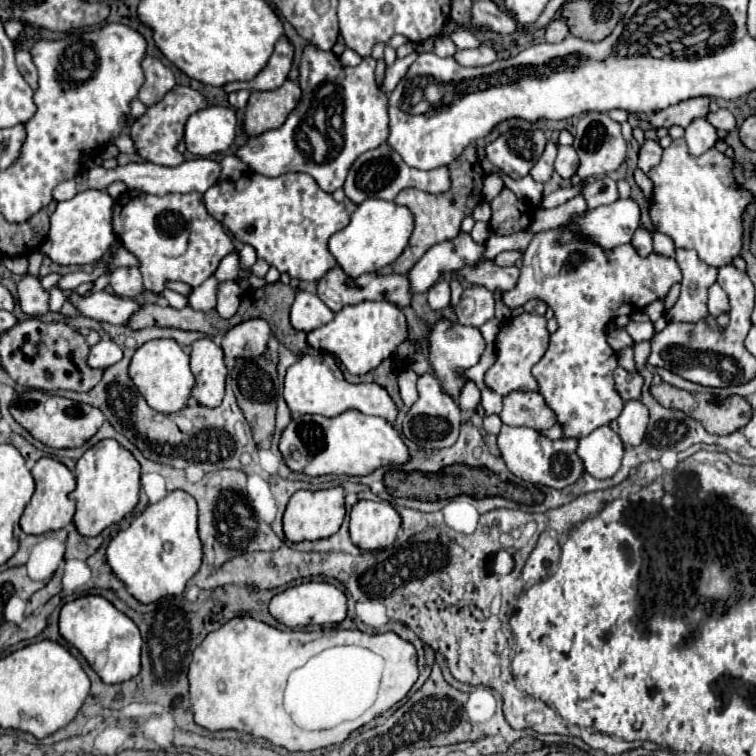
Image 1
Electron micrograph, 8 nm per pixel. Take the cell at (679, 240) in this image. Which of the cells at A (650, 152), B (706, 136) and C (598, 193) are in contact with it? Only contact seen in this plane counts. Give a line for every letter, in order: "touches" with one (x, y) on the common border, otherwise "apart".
A: touches (656, 164)
B: touches (689, 149)
C: apart

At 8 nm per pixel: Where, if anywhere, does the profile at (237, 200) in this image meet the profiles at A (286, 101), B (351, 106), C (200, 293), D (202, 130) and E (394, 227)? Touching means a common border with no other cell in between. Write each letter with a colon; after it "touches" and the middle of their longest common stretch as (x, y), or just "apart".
A: apart
B: touches (294, 171)
C: apart
D: apart
E: touches (331, 236)

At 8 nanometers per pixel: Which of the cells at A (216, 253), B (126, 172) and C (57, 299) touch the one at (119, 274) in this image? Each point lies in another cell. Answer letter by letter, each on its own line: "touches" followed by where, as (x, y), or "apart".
A: touches (142, 277)
B: apart
C: apart

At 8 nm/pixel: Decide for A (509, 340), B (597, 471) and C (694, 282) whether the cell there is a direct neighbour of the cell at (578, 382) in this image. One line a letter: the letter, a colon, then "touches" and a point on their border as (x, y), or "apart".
A: touches (537, 362)
B: touches (594, 430)
C: touches (680, 269)

